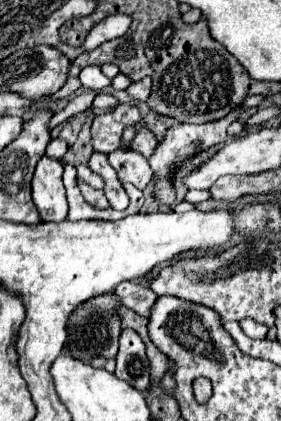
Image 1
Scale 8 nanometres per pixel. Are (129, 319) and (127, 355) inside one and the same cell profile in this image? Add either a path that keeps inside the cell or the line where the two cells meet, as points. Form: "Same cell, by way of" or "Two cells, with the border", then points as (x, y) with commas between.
Two cells, with the border (123, 329), (136, 330), (136, 332), (138, 332), (138, 334), (142, 337), (142, 340), (145, 344)

